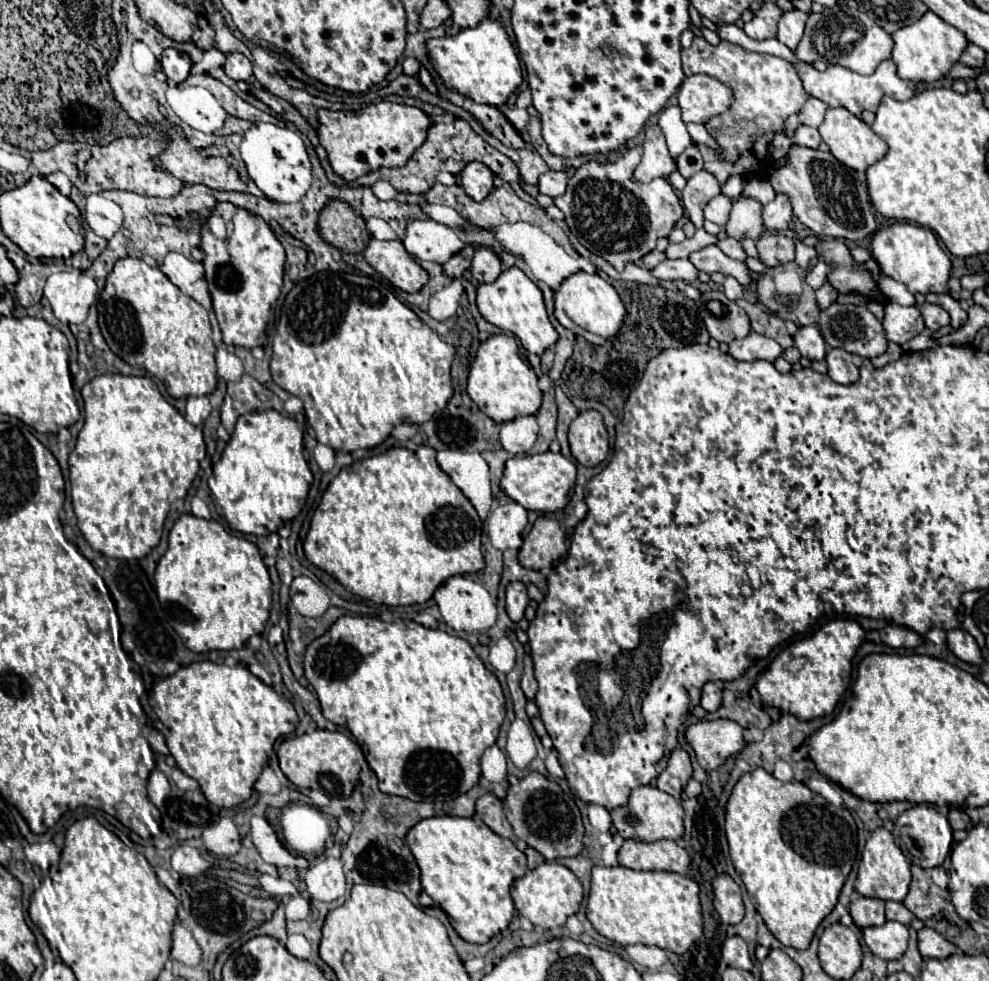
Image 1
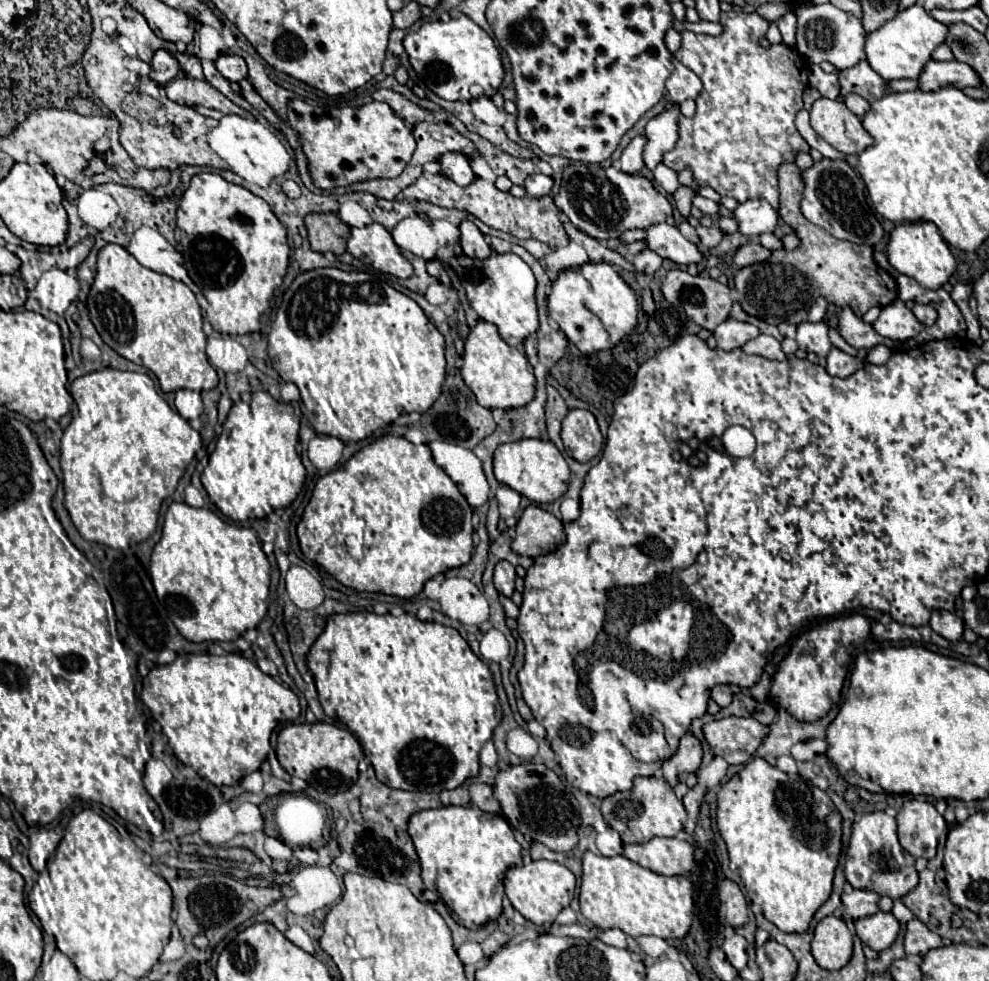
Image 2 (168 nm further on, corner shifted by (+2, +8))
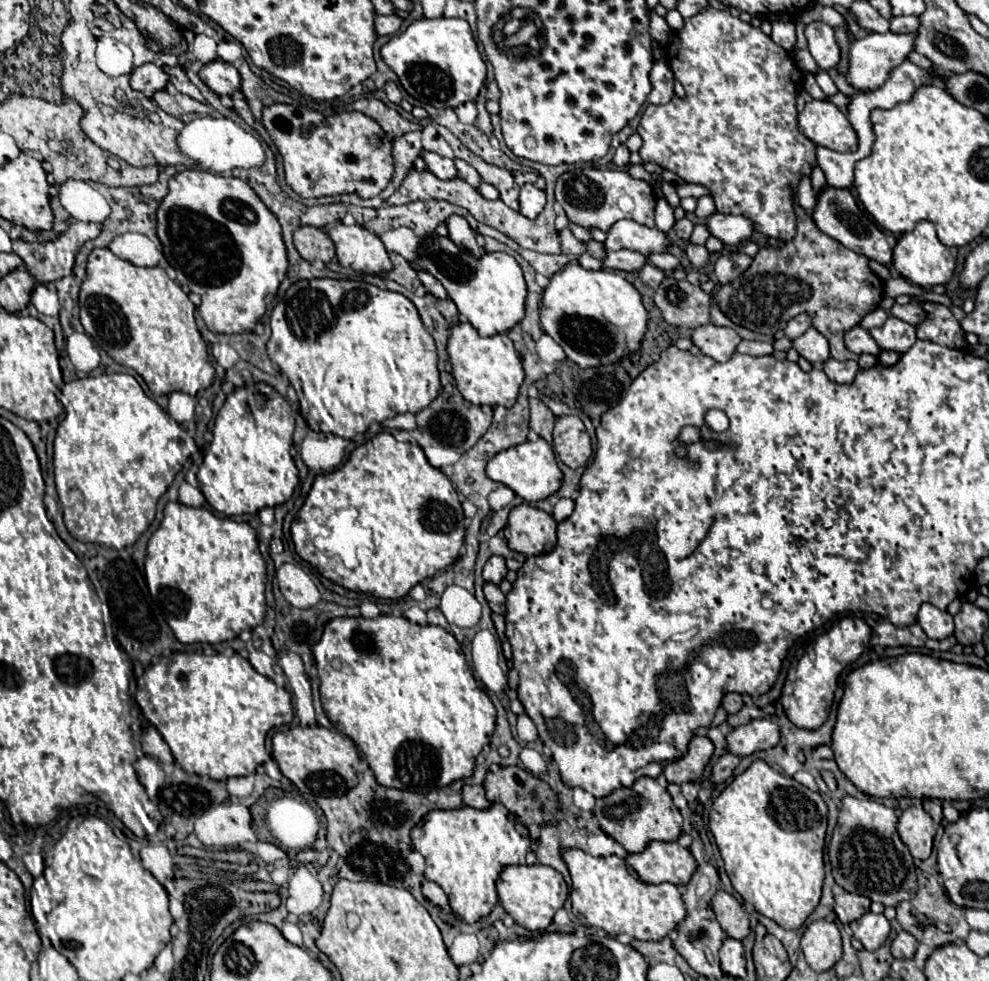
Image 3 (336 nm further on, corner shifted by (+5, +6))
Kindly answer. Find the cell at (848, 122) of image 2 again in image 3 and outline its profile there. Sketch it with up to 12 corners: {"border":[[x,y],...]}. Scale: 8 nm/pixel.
{"border":[[811,100],[799,130],[837,152],[857,150],[857,132],[829,100]]}

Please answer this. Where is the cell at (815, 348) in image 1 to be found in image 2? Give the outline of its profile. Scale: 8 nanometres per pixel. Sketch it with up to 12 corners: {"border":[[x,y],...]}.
{"border":[[802,322],[798,348],[828,356],[832,344],[824,322]]}

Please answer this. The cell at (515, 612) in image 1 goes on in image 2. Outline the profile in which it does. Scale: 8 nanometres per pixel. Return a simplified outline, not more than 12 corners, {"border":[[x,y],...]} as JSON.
{"border":[[506,560],[494,568],[494,586],[500,594],[514,592],[514,566]]}

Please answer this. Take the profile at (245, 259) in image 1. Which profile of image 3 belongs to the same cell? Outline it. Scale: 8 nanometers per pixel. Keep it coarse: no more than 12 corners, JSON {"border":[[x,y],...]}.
{"border":[[239,178],[169,180],[157,234],[213,334],[253,330],[287,272]]}

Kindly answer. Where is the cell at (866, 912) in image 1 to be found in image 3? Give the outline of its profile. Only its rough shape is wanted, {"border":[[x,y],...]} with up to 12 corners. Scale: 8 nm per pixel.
{"border":[[861,894],[835,896],[835,914],[843,924],[861,918],[871,900]]}

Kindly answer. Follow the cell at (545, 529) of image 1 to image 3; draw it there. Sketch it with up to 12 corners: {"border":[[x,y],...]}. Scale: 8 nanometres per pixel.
{"border":[[521,504],[509,514],[509,548],[543,554],[557,544],[551,514]]}

